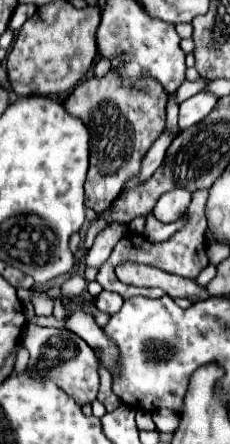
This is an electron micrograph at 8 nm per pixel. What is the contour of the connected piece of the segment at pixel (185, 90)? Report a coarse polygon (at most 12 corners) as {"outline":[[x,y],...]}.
{"outline":[[208,79],[184,81],[176,91],[178,103],[204,91]]}

